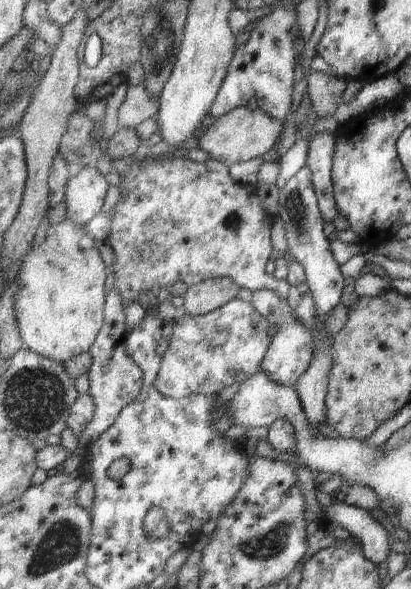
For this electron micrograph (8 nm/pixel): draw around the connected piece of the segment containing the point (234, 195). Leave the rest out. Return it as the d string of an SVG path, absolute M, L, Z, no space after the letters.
M160 154L155 159L146 156L131 160L119 177L120 198L105 214L112 223L104 243L114 253L114 263L109 271L114 274L115 288L122 293L124 309L138 303L138 297L145 291L156 294L160 288L168 289L180 281L191 286L222 277L230 277L238 287L251 292L266 289L274 291L282 299L288 299L291 285L266 273L266 265L272 259L272 251L275 251L272 247L272 227L278 217L268 217L271 213L264 209L256 189L236 181L225 163L212 158L197 162Z

